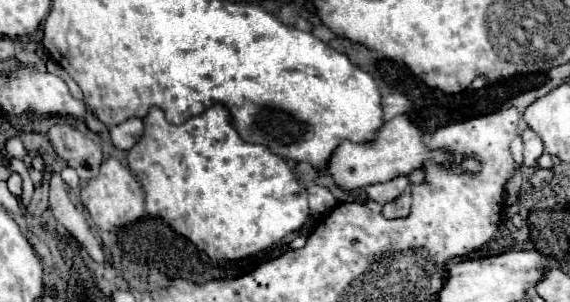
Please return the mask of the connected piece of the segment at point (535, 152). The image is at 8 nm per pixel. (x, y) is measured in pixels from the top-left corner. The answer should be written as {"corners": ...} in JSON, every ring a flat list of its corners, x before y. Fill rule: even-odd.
{"corners":[[525,129,523,131,523,165,525,167,533,167,533,165,537,165,537,159,541,157,541,153,543,153,543,141,539,139,539,135,533,131,533,129]]}

